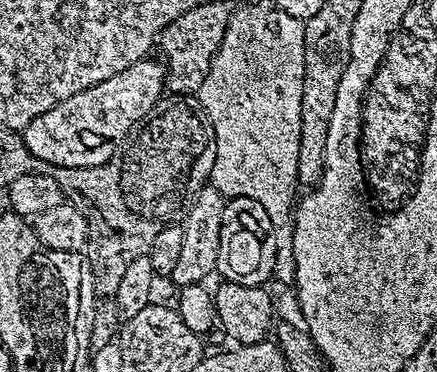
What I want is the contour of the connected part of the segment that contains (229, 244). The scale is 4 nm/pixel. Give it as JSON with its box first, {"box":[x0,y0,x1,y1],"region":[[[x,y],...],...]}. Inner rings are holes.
{"box":[215,198,276,286],"region":[[[230,198],[222,212],[221,240],[219,241],[215,273],[225,282],[264,286],[273,277],[276,244],[272,217],[249,198]]]}

